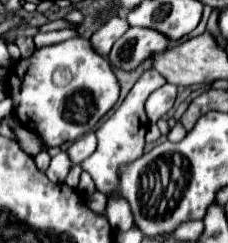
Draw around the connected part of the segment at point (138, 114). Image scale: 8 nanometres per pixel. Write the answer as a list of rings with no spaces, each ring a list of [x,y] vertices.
[[[146,70],[138,82],[134,84],[134,88],[130,90],[130,94],[126,96],[126,100],[118,106],[118,110],[96,130],[96,138],[98,138],[98,148],[96,152],[82,162],[82,170],[86,170],[94,184],[96,184],[96,190],[102,192],[102,194],[110,194],[112,188],[118,186],[118,170],[126,164],[132,164],[134,160],[138,160],[138,156],[144,154],[144,136],[148,132],[148,126],[150,126],[150,120],[146,116],[146,110],[144,110],[144,104],[148,100],[148,96],[158,90],[160,86],[164,86],[166,80],[156,72],[156,70]]]

